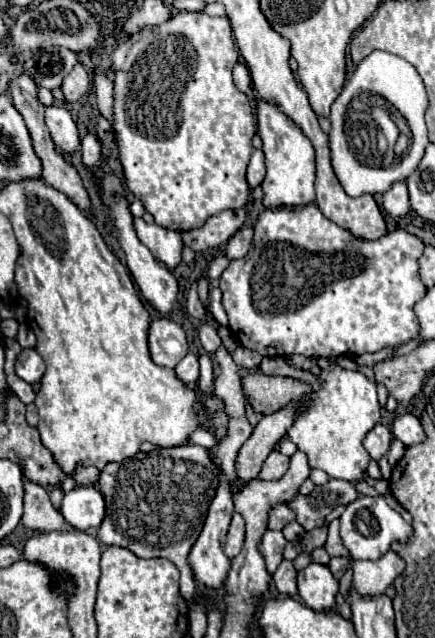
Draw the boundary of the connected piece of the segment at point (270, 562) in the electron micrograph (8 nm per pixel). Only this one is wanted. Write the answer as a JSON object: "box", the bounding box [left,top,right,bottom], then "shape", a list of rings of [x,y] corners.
{"box":[259,530,287,574],"shape":[[[267,530],[259,542],[259,552],[265,560],[265,568],[269,574],[275,572],[275,568],[281,564],[283,560],[283,548],[285,548],[287,540],[283,538],[283,534],[279,530]]]}

